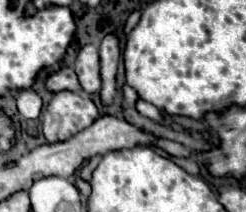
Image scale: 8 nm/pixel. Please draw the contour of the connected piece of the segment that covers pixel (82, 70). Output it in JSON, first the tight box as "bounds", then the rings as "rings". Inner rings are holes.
{"bounds":[75,44,101,94],"rings":[[[87,44],[79,50],[79,56],[75,60],[75,72],[79,76],[79,84],[85,94],[95,94],[101,88],[99,50],[93,44]]]}

